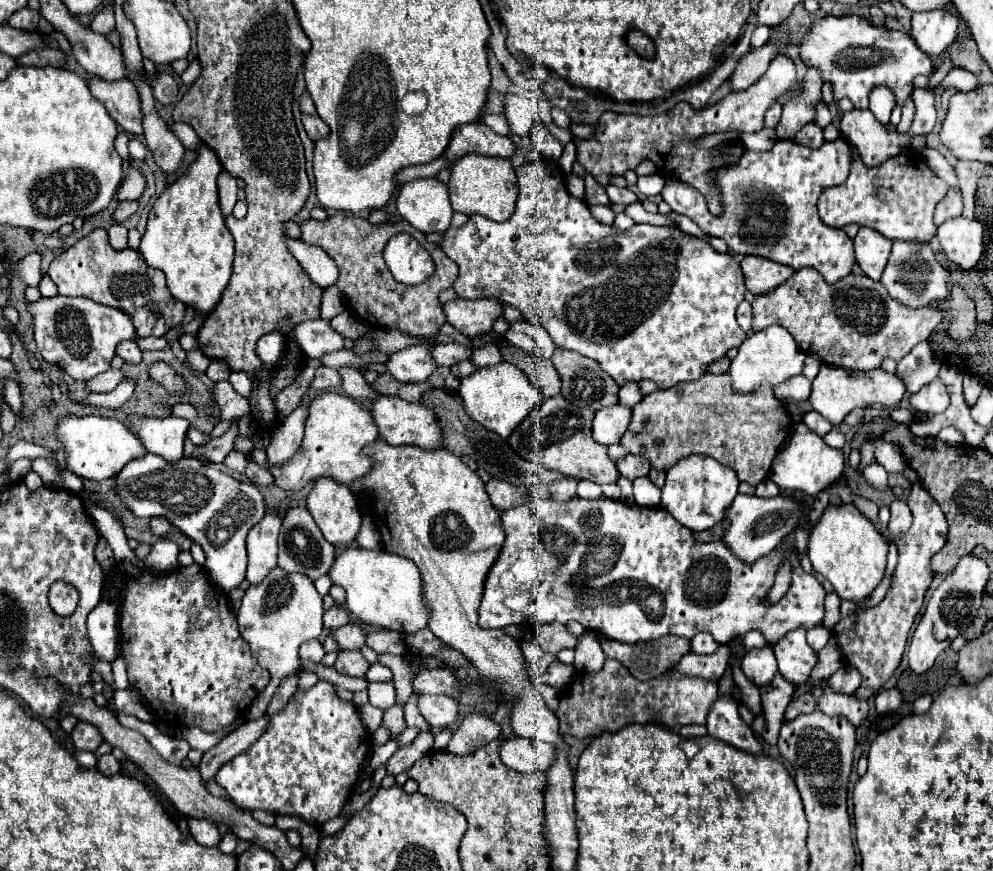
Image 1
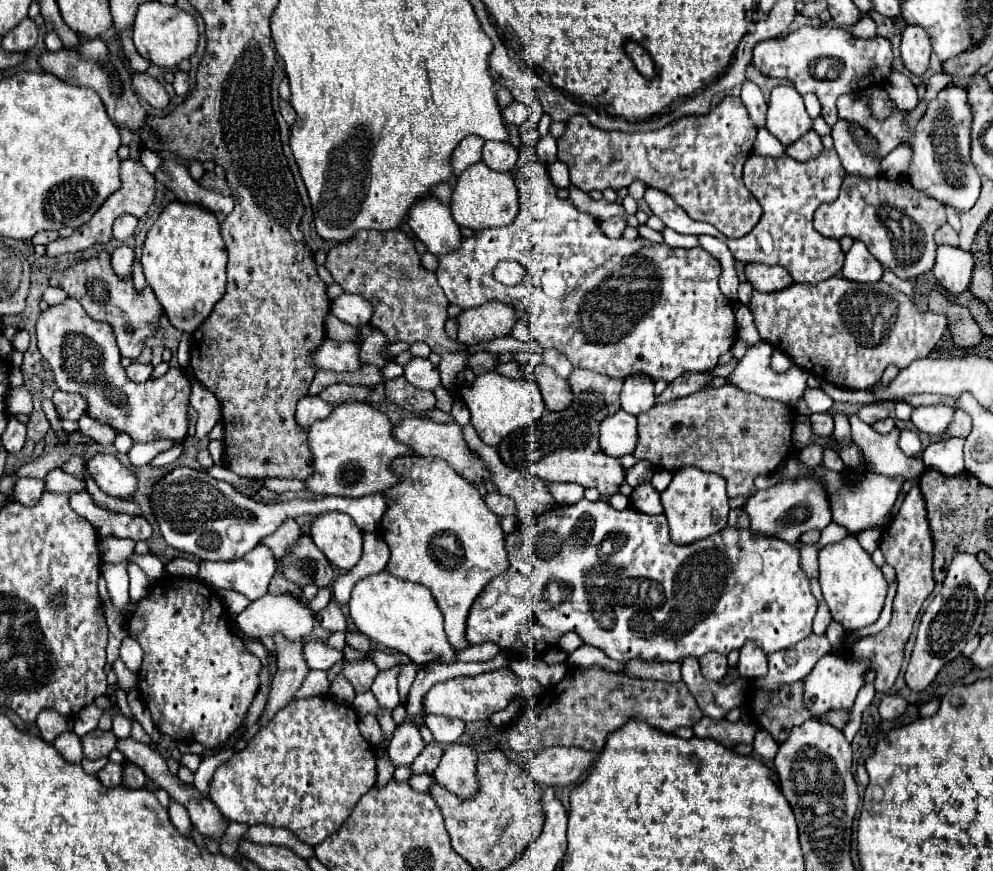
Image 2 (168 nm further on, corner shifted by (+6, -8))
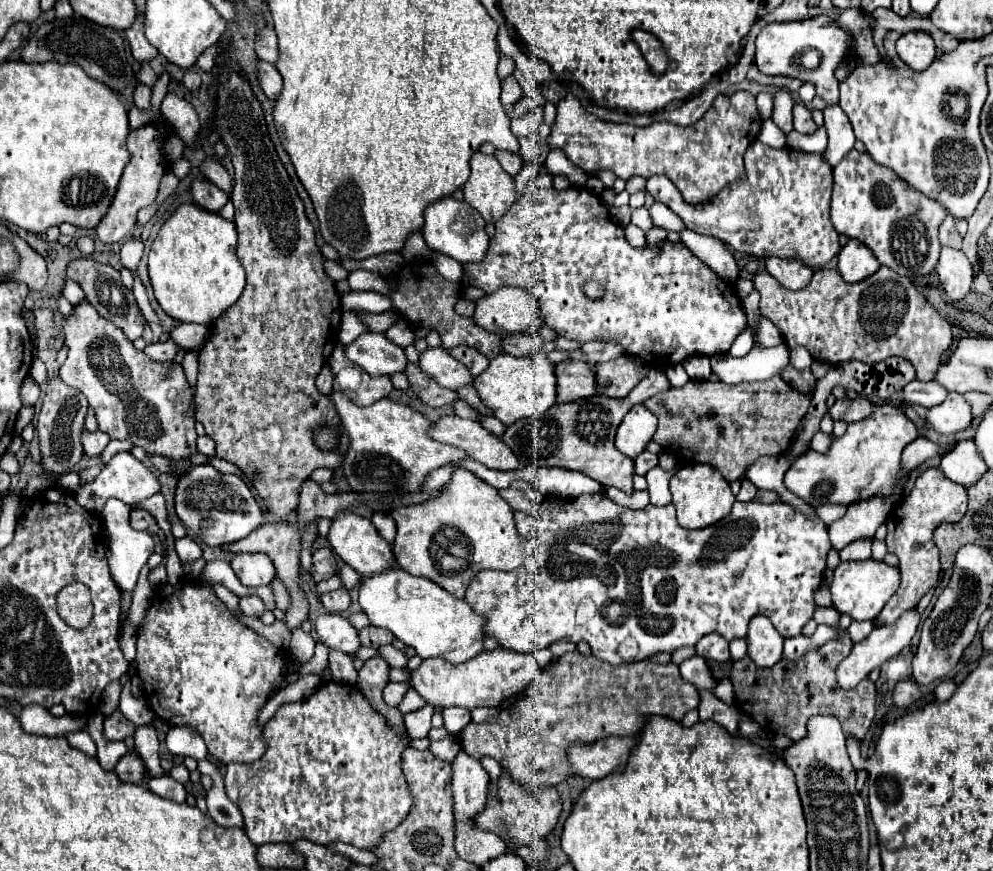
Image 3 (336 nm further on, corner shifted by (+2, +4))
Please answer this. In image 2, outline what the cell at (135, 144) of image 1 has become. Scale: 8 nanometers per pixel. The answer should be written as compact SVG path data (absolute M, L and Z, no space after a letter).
M142 149L140 151L140 163L150 171L150 173L154 173L156 169L158 169L158 165L162 163L162 159L158 157L158 153L154 153L154 151L150 151L150 149Z

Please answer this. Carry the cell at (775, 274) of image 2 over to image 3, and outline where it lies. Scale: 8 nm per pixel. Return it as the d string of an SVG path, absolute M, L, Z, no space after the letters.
M768 257L766 271L792 291L806 287L814 273L808 265L802 265L802 261L788 261L788 259L778 259L778 257Z

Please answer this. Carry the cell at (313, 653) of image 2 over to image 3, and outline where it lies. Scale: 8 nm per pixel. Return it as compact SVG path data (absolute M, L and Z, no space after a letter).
M336 613L320 615L316 619L316 631L328 649L338 649L348 655L354 655L360 649L358 631L344 615Z

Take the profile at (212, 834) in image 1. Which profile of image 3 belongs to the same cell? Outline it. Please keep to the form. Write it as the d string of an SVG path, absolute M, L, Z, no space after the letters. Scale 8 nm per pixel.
M168 775L158 777L158 779L150 779L148 781L148 789L152 793L156 793L158 797L168 797L168 799L172 799L176 803L184 803L186 801L186 789L184 789L184 785L180 785L178 781L174 781Z

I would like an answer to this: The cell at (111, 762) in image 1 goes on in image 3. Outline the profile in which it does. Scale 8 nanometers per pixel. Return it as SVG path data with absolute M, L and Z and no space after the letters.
M136 751L126 753L118 761L114 771L126 783L142 783L142 779L144 779L144 763L142 763L142 759L140 759L140 755Z

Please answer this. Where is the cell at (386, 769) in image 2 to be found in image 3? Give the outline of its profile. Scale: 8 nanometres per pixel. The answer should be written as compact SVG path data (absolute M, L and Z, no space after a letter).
M380 655L368 659L364 663L364 667L358 671L358 687L362 689L362 693L370 701L370 705L376 711L380 711L382 715L386 715L390 719L390 723L396 725L396 729L400 729L400 727L404 727L404 723L402 723L404 715L398 711L398 707L386 707L386 703L382 699L382 691L384 691L386 683L390 681L388 671L390 671L390 667Z

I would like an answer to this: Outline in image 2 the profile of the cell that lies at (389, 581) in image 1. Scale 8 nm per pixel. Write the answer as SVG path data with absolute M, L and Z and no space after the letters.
M388 571L368 575L360 579L352 589L352 601L348 603L350 619L356 629L374 643L382 643L388 649L408 655L416 665L428 661L454 661L454 647L448 643L444 633L442 613L432 597L432 593L412 581L402 581Z

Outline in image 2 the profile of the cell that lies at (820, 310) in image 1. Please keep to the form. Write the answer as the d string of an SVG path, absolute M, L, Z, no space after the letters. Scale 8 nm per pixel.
M830 277L828 281L820 281L818 285L792 283L790 287L774 293L752 291L748 309L754 315L754 325L760 337L772 347L782 349L794 365L806 369L810 375L820 377L820 381L830 381L838 387L848 389L872 387L882 377L888 365L904 369L912 361L928 357L948 325L946 317L934 315L930 311L918 311L918 307L904 293L898 293L882 281L854 283L842 277Z

